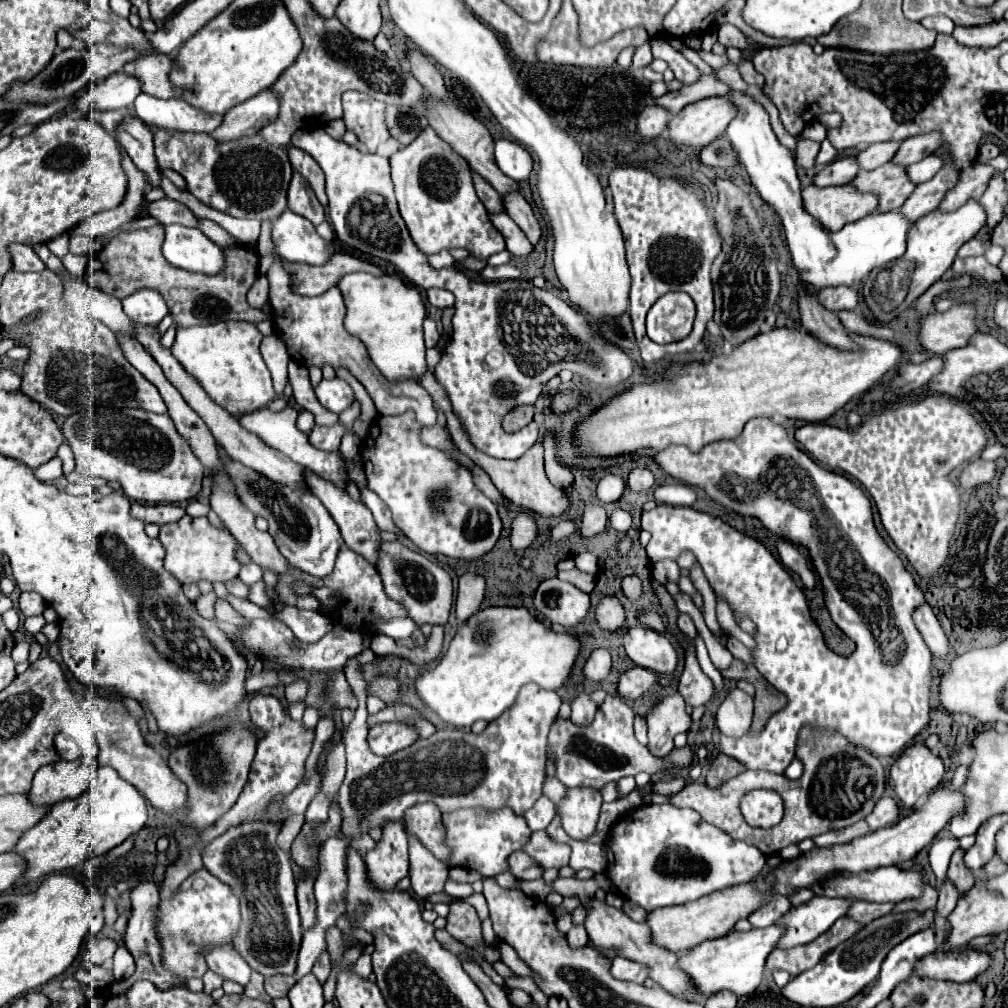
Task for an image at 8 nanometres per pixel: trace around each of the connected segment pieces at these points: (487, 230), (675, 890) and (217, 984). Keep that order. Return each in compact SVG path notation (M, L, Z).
M424 128L414 142L392 154L390 168L400 214L422 252L434 254L442 248L466 248L472 256L488 260L506 248L504 236L492 226L484 204L474 192L470 166L444 140L436 138L432 128Z
M642 804L634 812L624 814L612 828L606 840L606 874L612 880L614 888L624 888L624 898L642 906L646 912L664 906L686 904L698 900L714 890L730 888L752 880L766 866L766 856L744 840L734 840L726 832L706 824L700 814L692 808L676 808L672 804Z
M206 972L204 974L204 994L212 994L212 990L216 990L216 988L222 988L222 980L220 980L220 976L214 976L214 972Z

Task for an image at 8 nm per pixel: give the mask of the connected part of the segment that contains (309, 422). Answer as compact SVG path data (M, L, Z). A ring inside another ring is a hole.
M302 410L302 412L298 414L296 426L298 426L298 430L300 430L300 432L306 432L306 434L308 434L308 432L310 432L310 430L314 428L314 420L312 420L312 414L310 414L310 412L304 412L304 410Z

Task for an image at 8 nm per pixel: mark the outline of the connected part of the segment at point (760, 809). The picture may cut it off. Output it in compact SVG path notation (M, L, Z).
M748 790L742 796L740 812L750 826L770 828L782 820L782 798L772 790Z

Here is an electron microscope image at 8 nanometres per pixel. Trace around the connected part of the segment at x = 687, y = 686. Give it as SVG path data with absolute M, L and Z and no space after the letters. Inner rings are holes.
M684 636L684 640L686 640L686 664L684 664L680 684L678 684L678 692L686 704L704 706L712 698L714 686L712 686L710 678L698 666L694 640L690 636Z

